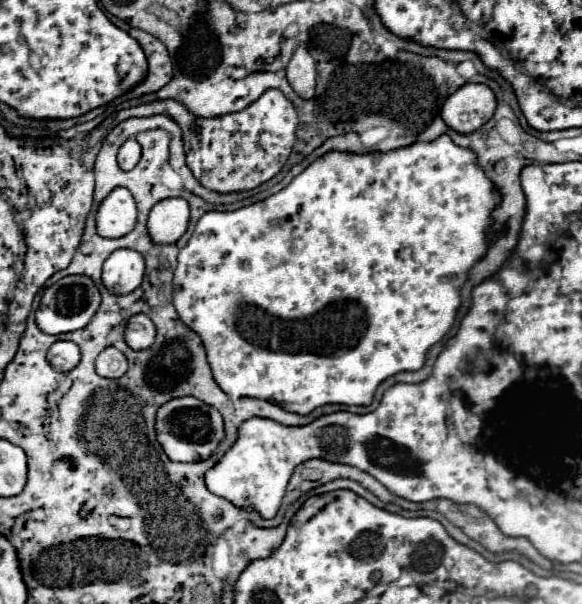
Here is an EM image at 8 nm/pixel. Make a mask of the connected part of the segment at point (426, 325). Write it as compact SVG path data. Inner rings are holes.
M447 134L439 136L433 142L409 144L407 148L389 152L327 152L313 164L309 164L299 176L295 176L281 192L233 212L211 210L199 218L191 240L179 252L179 264L173 276L175 310L179 312L179 318L201 336L215 382L229 398L273 400L273 404L281 406L283 410L303 416L325 404L369 406L373 402L377 386L385 378L397 372L419 370L429 348L451 330L461 306L459 290L467 280L467 272L487 254L487 232L495 226L493 210L499 206L497 198L499 190L491 186L491 180L487 178L483 168L479 168L475 152L471 152L471 148L457 146ZM413 354L417 354L417 360L411 358Z

